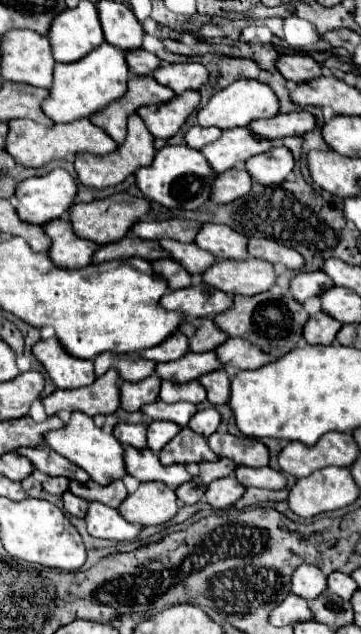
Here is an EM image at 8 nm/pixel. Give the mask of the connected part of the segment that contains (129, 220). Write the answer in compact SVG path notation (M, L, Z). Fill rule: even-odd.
M118 193L118 195L110 195L106 199L96 199L92 203L74 203L68 211L72 227L76 229L76 233L84 239L94 239L100 245L106 243L114 243L122 237L126 237L132 229L134 223L138 223L144 215L150 213L150 201L148 199L140 199L128 193Z

